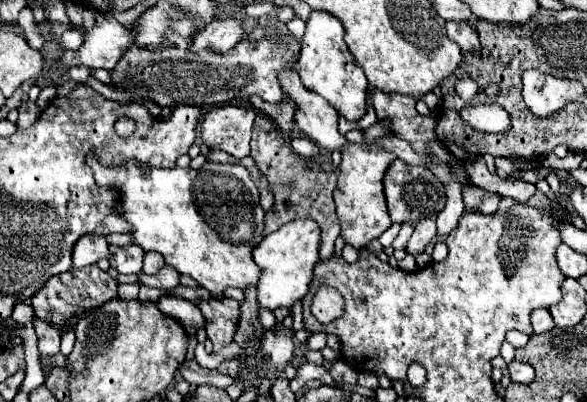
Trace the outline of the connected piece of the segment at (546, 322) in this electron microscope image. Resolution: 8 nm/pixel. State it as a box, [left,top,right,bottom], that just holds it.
[531,308,555,334]

